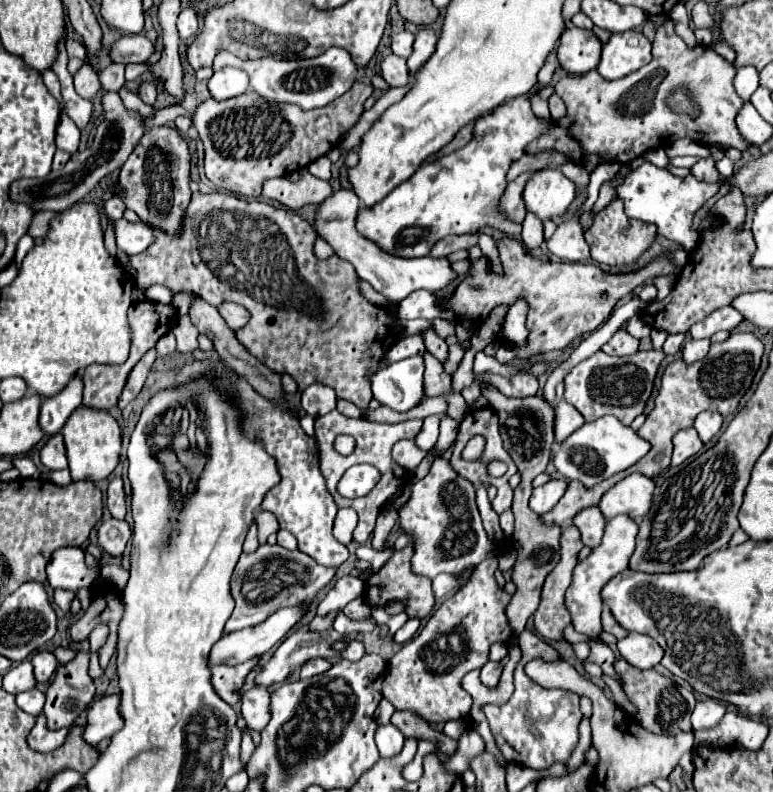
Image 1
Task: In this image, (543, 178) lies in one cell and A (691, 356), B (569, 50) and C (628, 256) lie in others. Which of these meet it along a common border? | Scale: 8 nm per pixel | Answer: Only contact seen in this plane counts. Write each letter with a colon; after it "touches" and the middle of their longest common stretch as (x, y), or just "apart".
A: apart
B: apart
C: apart

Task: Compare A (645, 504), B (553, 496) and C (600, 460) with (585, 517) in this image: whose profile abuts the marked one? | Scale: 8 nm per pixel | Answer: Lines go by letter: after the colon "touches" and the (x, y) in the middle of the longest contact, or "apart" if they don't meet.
A: touches (602, 512)
B: apart
C: apart

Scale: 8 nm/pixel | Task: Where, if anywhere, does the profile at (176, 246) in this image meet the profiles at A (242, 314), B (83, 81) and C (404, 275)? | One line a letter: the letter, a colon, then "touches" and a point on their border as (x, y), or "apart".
A: touches (242, 306)
B: apart
C: touches (348, 262)

